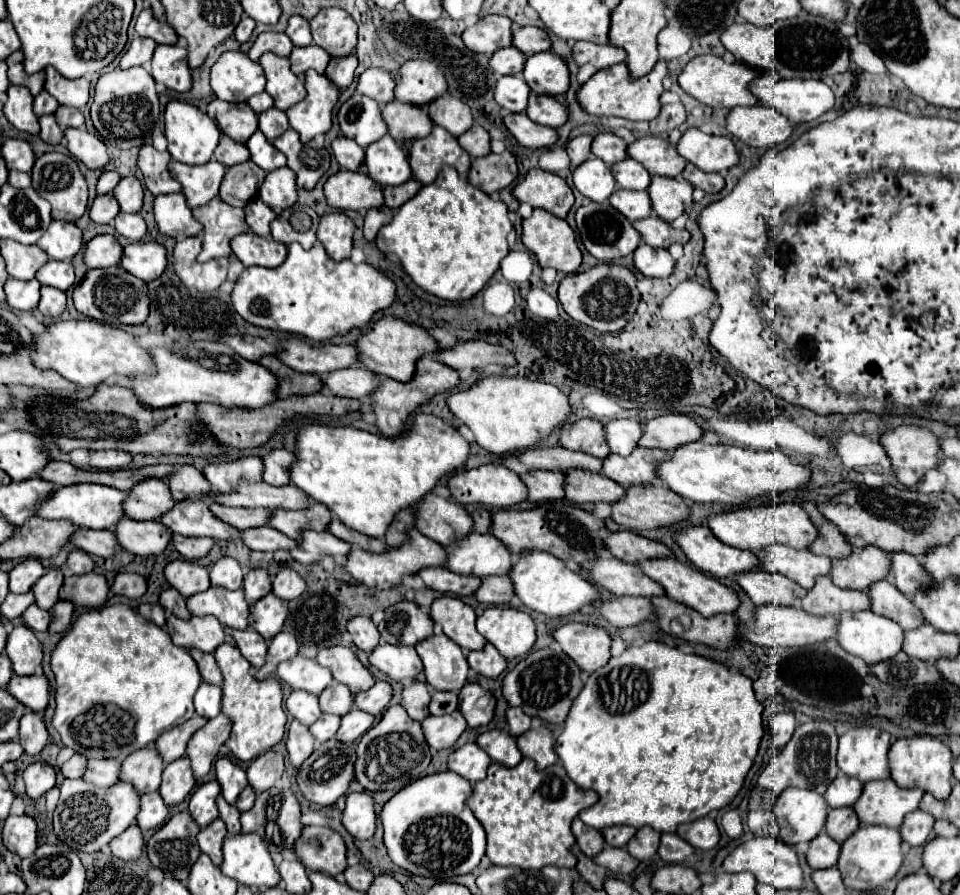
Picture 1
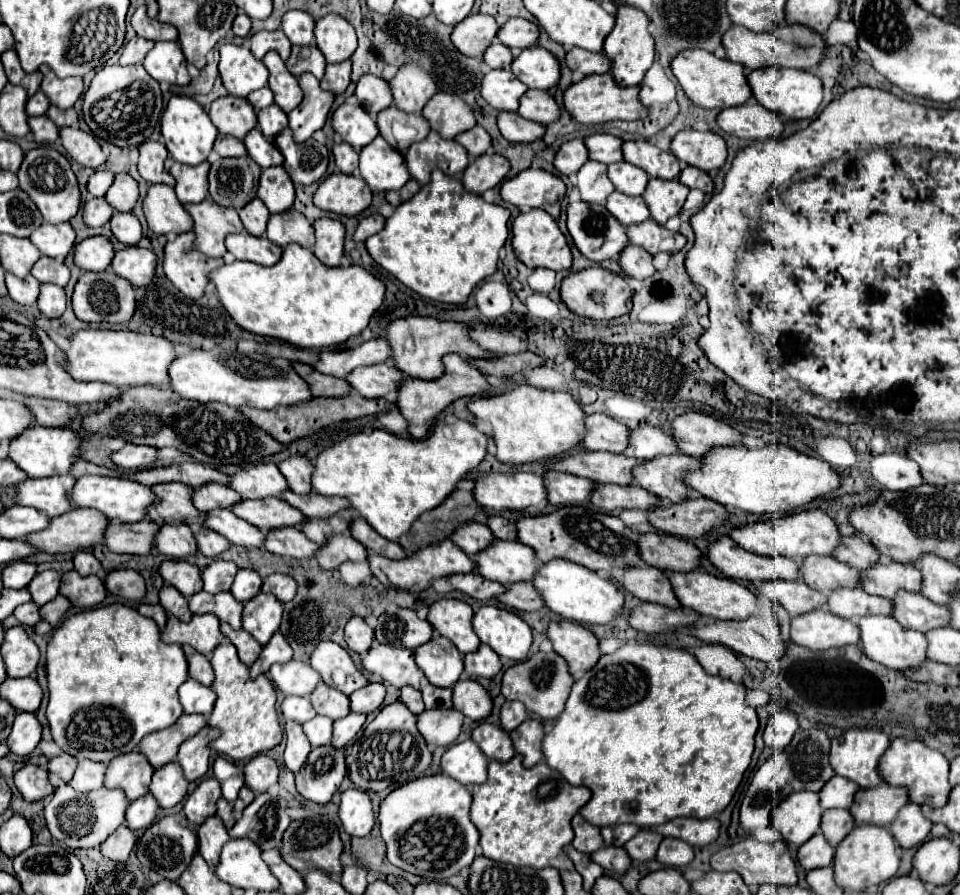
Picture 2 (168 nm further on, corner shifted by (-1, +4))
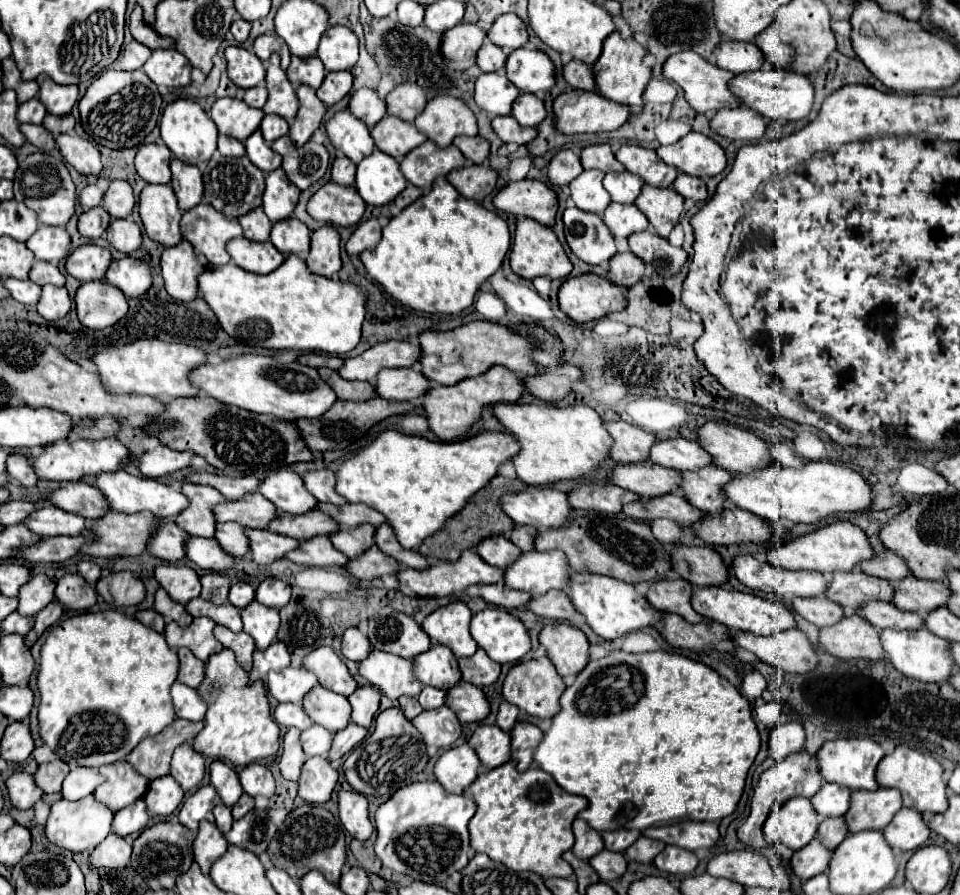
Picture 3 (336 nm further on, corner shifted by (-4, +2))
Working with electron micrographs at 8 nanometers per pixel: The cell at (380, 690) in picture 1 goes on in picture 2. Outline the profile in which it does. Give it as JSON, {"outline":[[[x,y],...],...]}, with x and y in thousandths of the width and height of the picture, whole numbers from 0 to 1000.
{"outline":[[[383,763],[381,768],[377,768],[377,770],[373,770],[365,777],[365,790],[371,797],[381,797],[383,799],[383,797],[398,790],[400,777],[402,777],[400,763]]]}

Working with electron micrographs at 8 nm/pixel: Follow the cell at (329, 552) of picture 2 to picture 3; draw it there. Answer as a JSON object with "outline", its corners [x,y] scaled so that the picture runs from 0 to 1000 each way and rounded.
{"outline":[[[386,611],[376,622],[364,627],[361,636],[370,647],[393,647],[399,642],[414,642],[418,631],[397,613]]]}

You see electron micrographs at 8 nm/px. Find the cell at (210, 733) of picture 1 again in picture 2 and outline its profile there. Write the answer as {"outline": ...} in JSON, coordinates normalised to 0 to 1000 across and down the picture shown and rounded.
{"outline":[[[215,810],[206,821],[192,828],[185,839],[185,853],[192,859],[196,873],[206,873],[219,857],[219,828],[229,823],[229,815]]]}

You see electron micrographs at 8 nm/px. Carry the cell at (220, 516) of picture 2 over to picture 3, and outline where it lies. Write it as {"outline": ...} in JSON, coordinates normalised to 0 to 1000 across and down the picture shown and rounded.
{"outline":[[[255,591],[261,604],[264,627],[270,631],[282,631],[289,625],[295,625],[301,616],[311,611],[311,604],[299,598],[291,598],[280,591]]]}

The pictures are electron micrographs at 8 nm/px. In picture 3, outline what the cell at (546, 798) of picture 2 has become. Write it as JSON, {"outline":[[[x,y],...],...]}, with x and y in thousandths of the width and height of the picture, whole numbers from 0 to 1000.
{"outline":[[[536,850],[503,861],[486,879],[486,886],[497,899],[497,908],[489,917],[491,949],[509,955],[514,962],[524,964],[534,973],[553,973],[566,982],[595,980],[597,971],[586,962],[586,953],[597,946],[595,920],[611,895],[603,888],[589,886],[572,864],[561,857],[541,864]]]}

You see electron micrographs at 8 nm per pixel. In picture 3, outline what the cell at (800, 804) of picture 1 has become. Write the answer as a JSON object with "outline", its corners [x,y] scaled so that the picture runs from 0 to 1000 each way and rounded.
{"outline":[[[826,891],[811,904],[803,906],[795,922],[801,942],[814,942],[826,951],[839,946],[851,931],[853,911],[839,891]]]}

